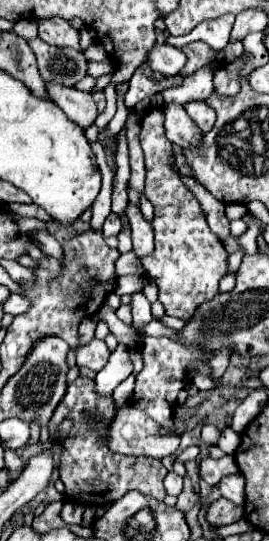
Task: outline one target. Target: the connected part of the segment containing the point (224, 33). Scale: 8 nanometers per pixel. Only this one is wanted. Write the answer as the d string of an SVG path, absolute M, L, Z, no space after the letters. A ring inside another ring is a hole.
M221 16L217 20L211 20L211 22L203 22L199 24L197 28L194 28L189 34L174 37L169 36L166 39L166 43L176 48L182 48L186 44L192 42L207 42L213 50L223 50L227 46L227 40L229 40L229 32L231 32L231 26L233 26L233 20L235 16Z

